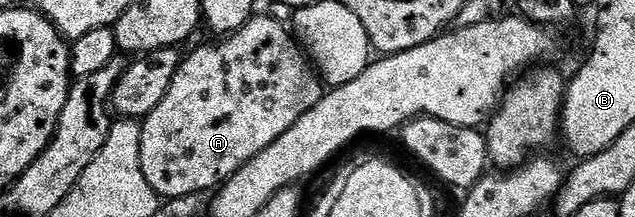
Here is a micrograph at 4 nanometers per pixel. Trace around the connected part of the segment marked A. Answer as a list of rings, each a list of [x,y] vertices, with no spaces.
[[[253,16],[239,30],[211,41],[215,42],[209,43],[208,46],[197,47],[188,58],[186,55],[180,61],[177,72],[173,76],[173,84],[169,84],[169,92],[165,92],[161,104],[157,104],[157,108],[153,108],[153,112],[149,112],[141,122],[143,128],[141,132],[141,172],[145,172],[145,180],[149,180],[151,187],[163,200],[190,194],[207,194],[222,186],[246,162],[253,160],[253,156],[265,152],[265,148],[269,148],[269,144],[273,144],[273,140],[277,140],[277,136],[285,136],[285,132],[289,132],[289,128],[293,128],[293,124],[297,124],[297,120],[301,120],[301,116],[305,116],[305,112],[309,112],[309,108],[317,105],[325,93],[324,83],[307,55],[304,54],[303,47],[299,45],[294,33],[276,19],[268,16]]]

